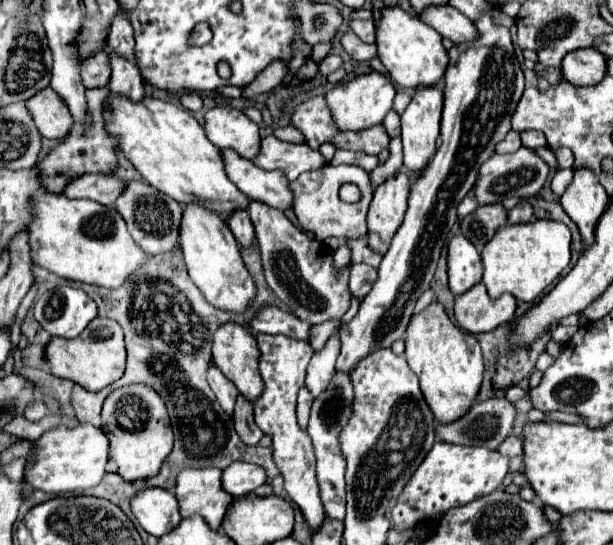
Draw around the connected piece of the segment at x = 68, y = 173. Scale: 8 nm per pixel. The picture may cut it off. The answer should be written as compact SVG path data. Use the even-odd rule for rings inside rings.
M108 87L104 89L88 89L88 111L92 111L92 127L80 127L80 123L74 123L70 135L50 151L42 161L38 161L40 167L40 179L48 191L64 191L66 183L70 183L76 175L82 173L102 173L112 175L116 167L116 139L112 139L104 131L104 119L102 119L102 101L104 95L108 95Z

